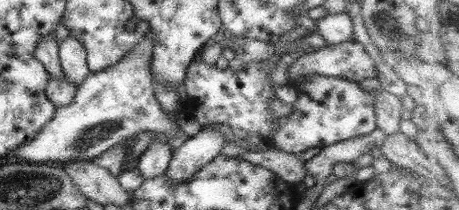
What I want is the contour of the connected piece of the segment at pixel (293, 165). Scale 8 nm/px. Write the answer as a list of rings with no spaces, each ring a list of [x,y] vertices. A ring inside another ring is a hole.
[[[249,149],[245,153],[242,153],[239,159],[272,171],[287,185],[297,185],[307,177],[304,168],[306,161],[297,158],[295,154],[285,153],[281,150],[262,149],[260,152],[255,152]]]

